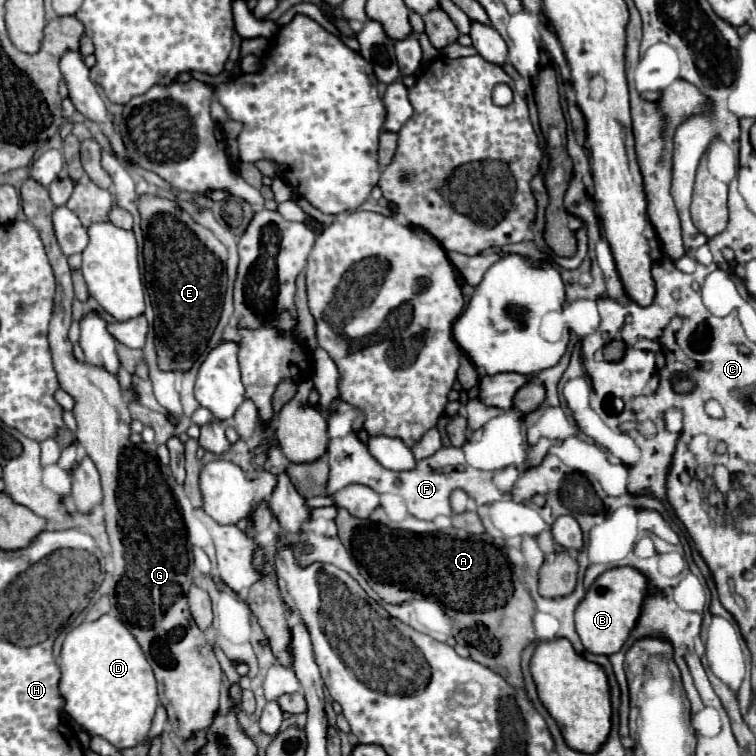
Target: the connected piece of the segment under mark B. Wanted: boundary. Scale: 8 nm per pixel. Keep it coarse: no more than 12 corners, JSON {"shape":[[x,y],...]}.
{"shape":[[606,570],[576,608],[592,654],[616,654],[640,618],[648,576]]}

